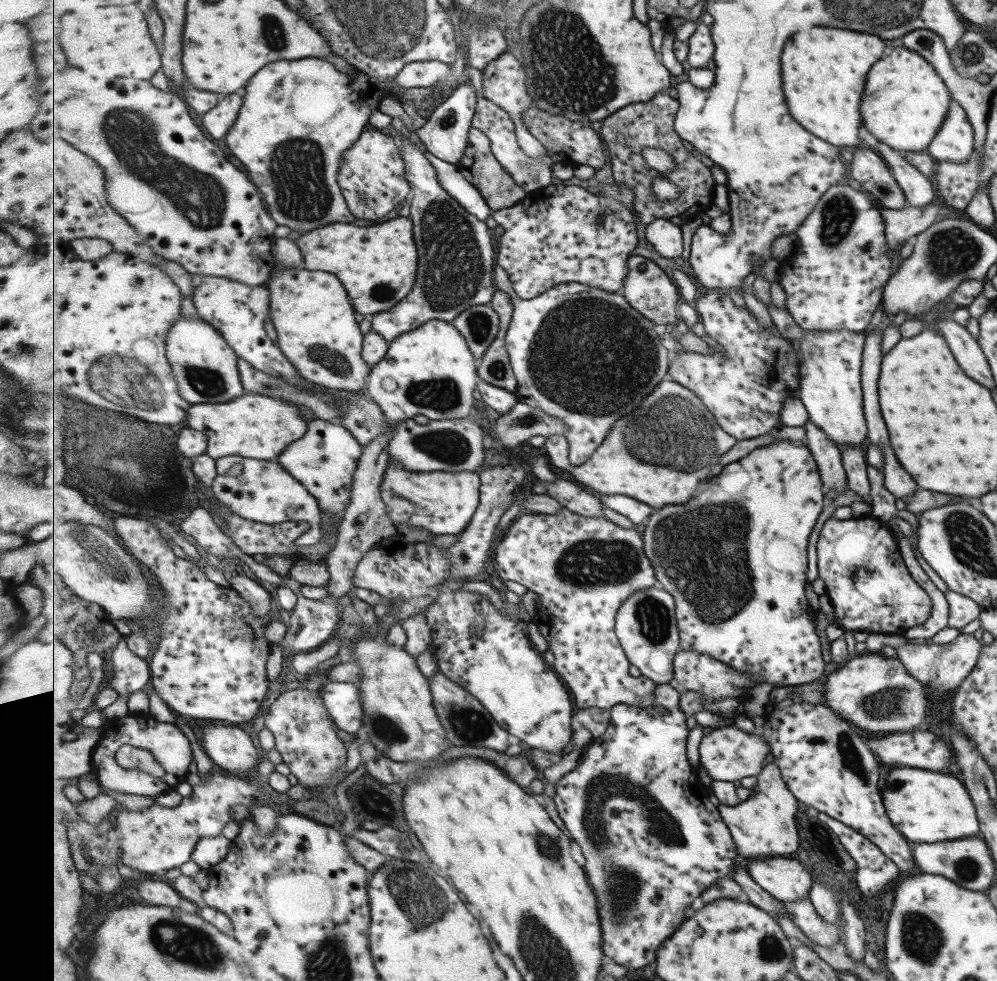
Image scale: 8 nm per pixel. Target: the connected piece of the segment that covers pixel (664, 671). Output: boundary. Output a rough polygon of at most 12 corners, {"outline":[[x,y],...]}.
{"outline":[[635,591],[616,631],[631,665],[656,685],[676,678],[675,597]]}

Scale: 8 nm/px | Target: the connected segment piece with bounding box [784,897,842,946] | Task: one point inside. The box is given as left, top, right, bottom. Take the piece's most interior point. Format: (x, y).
(803, 914)

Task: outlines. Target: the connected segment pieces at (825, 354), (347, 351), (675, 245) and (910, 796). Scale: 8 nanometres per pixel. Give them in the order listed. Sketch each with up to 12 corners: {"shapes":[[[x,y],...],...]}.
{"shapes":[[[804,329],[798,397],[839,450],[863,442],[864,335]],[[273,270],[279,348],[309,381],[366,390],[364,334],[342,280]],[[665,219],[646,225],[646,240],[661,257],[679,263],[680,224]],[[889,772],[883,806],[911,842],[979,832],[952,774]]]}

